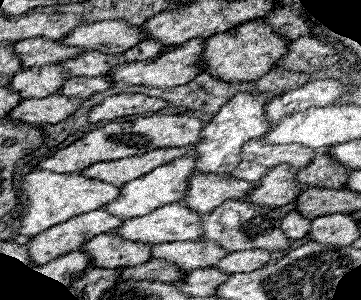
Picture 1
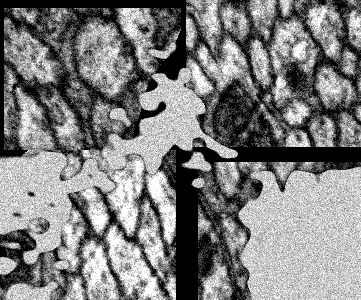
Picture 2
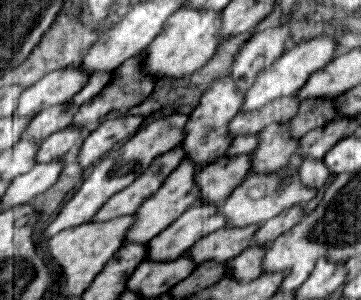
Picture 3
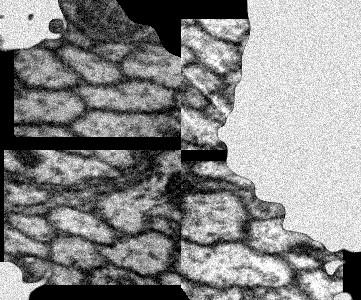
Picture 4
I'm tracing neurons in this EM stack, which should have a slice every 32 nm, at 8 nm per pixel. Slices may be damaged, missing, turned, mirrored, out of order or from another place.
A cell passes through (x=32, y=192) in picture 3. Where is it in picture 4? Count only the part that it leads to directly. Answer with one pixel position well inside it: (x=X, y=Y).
(x=68, y=219)

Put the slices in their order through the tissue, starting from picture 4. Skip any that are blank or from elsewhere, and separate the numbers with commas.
4, 1, 2, 3

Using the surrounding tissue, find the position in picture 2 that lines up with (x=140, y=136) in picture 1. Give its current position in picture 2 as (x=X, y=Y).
(x=209, y=270)

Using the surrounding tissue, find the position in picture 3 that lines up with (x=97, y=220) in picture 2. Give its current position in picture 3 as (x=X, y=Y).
(x=137, y=253)

